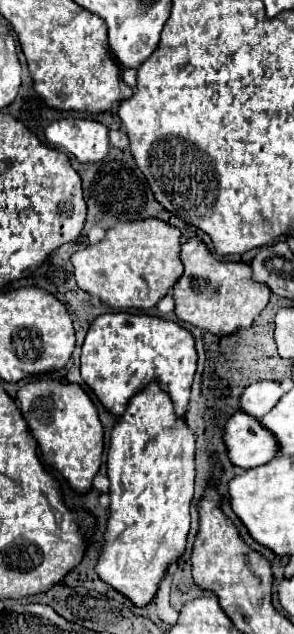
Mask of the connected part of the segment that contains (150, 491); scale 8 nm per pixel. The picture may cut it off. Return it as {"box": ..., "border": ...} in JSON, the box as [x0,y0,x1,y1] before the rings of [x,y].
{"box":[97,382,195,606],"border":[[[157,382],[147,384],[137,392],[125,414],[117,418],[117,424],[111,432],[111,444],[107,454],[107,476],[111,480],[111,504],[109,504],[109,522],[105,534],[105,548],[97,562],[97,574],[103,582],[111,584],[115,590],[131,598],[137,606],[145,606],[153,600],[159,582],[169,568],[185,552],[185,540],[189,532],[189,506],[193,498],[195,482],[195,434],[183,418],[175,414],[173,400],[159,388]]]}

